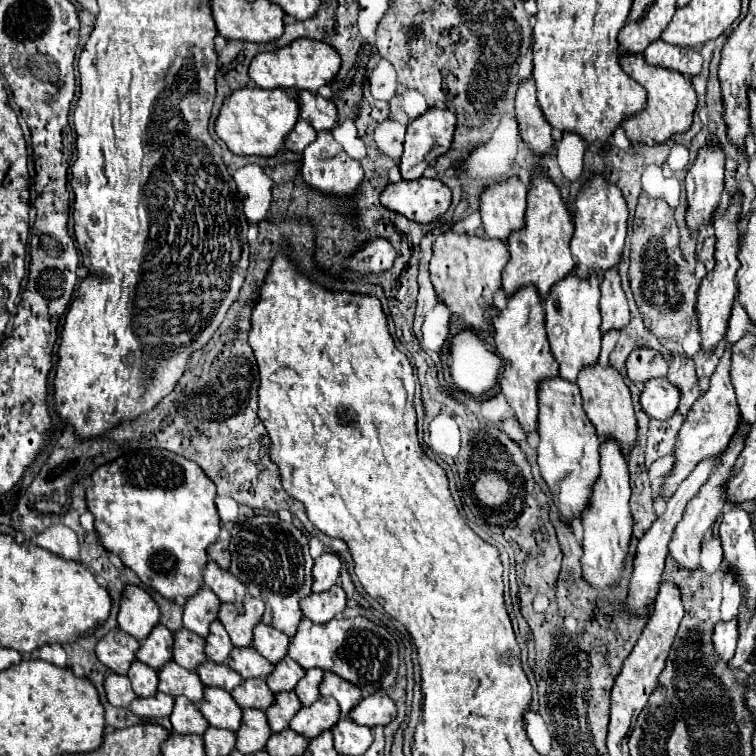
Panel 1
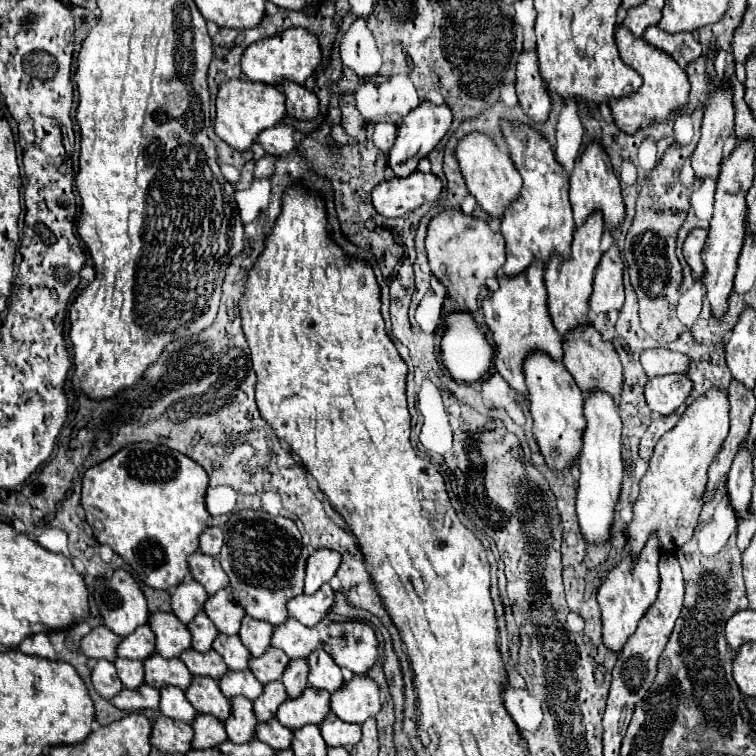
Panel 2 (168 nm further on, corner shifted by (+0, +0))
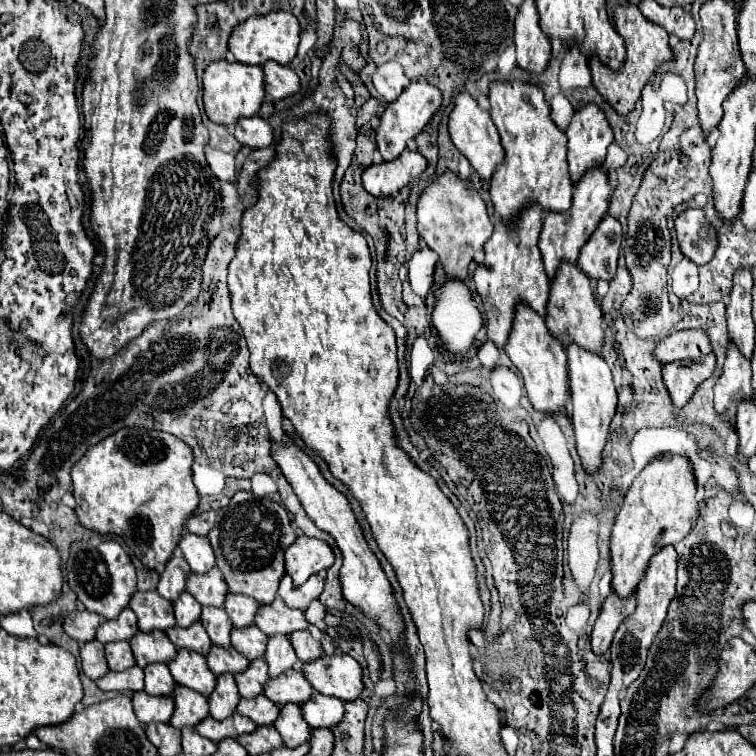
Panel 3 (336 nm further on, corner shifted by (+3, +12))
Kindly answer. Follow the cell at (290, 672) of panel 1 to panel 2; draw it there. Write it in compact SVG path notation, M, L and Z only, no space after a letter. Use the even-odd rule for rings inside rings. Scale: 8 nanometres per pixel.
M268 648L262 656L258 656L258 658L250 658L248 660L248 666L250 666L250 672L262 682L262 684L268 684L268 682L272 682L272 680L280 680L280 676L282 676L282 672L284 672L284 668L286 668L286 664L288 664L288 656L282 652L282 650L278 650L278 648Z

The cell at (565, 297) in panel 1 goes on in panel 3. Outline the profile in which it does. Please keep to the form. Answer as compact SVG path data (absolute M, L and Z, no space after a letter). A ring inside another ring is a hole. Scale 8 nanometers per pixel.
M595 168L589 170L585 178L581 178L581 182L577 184L577 188L573 190L573 206L563 212L563 214L547 214L543 218L543 230L541 230L541 238L539 238L539 250L543 254L543 262L545 262L545 274L549 276L549 280L555 278L557 268L563 262L575 264L579 258L581 248L585 246L585 242L589 240L589 236L595 232L595 228L599 226L601 218L607 214L607 206L609 206L609 176L605 170Z

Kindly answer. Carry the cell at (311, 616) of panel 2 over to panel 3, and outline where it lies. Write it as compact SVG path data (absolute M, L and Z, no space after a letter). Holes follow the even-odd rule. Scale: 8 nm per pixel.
M319 574L311 576L301 586L295 586L291 576L283 576L283 580L279 584L279 596L283 598L283 602L289 608L297 608L297 610L307 610L307 606L313 600L317 600L321 592L323 592L323 578Z

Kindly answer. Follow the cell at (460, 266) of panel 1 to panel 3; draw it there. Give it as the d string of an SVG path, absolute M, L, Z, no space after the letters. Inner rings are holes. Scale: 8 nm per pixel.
M445 172L439 176L419 198L417 202L417 230L425 244L437 252L439 262L443 264L449 278L465 280L467 268L473 262L473 254L483 250L485 242L493 234L493 224L487 214L485 202L471 182L461 180L453 172Z

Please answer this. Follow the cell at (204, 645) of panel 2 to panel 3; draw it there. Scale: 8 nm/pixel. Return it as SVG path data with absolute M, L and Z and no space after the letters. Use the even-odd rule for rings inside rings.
M183 592L179 596L179 600L173 602L173 606L175 606L177 626L181 626L181 628L189 628L201 616L201 604L197 604L197 600L193 596L189 596L189 592Z

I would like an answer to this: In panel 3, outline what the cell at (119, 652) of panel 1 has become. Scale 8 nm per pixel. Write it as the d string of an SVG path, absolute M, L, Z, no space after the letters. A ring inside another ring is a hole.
M81 610L81 612L73 612L65 618L65 632L69 632L69 636L81 644L95 640L95 632L101 626L103 618L99 614L93 614L89 610Z

